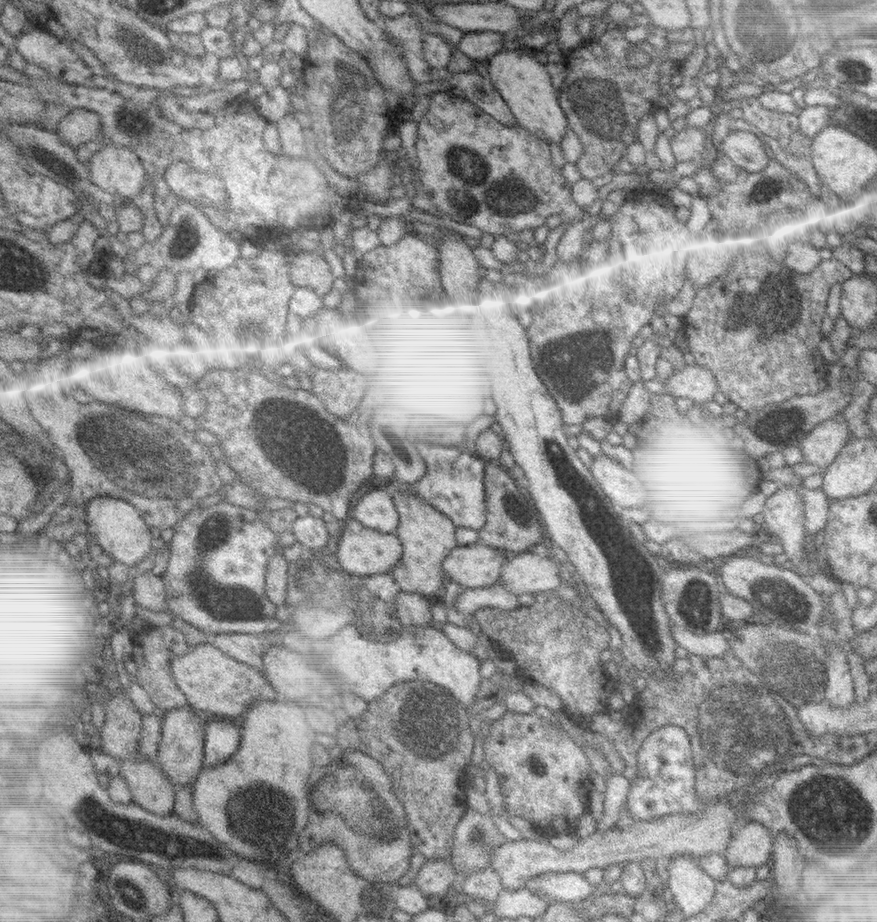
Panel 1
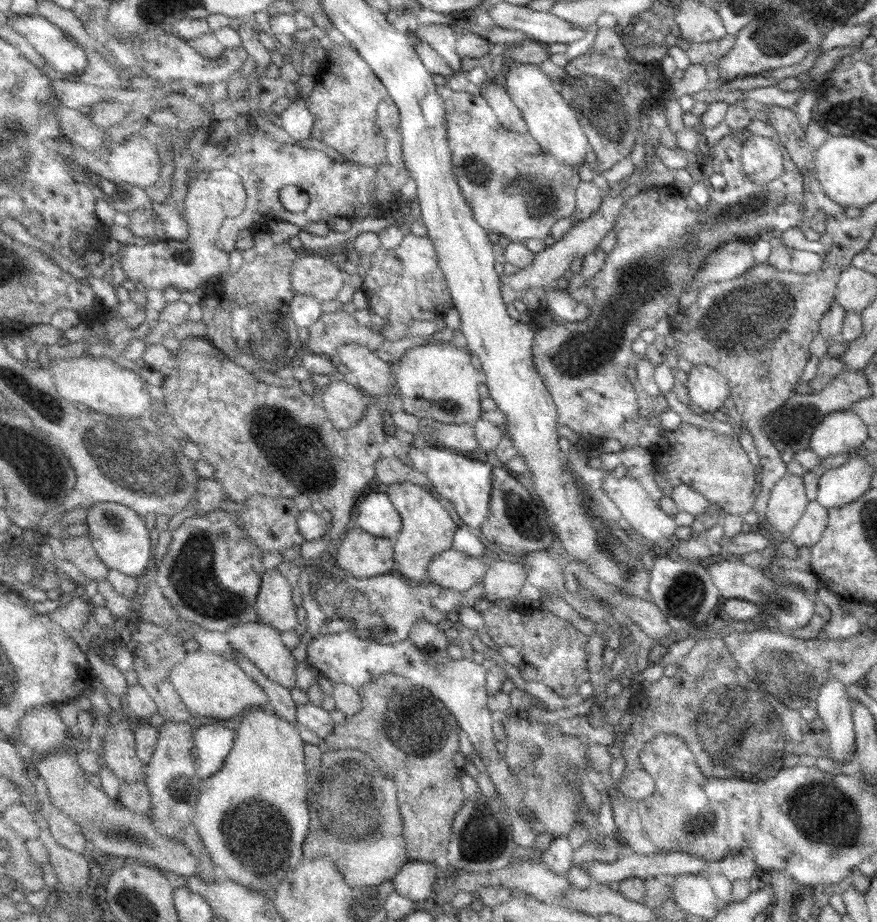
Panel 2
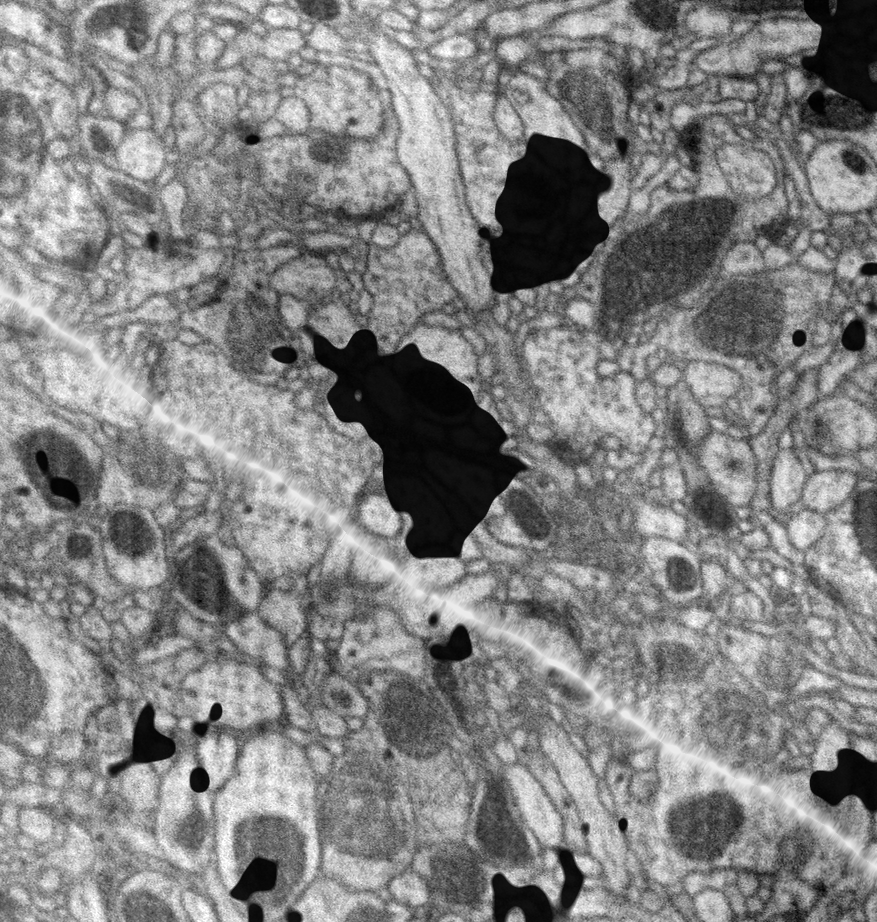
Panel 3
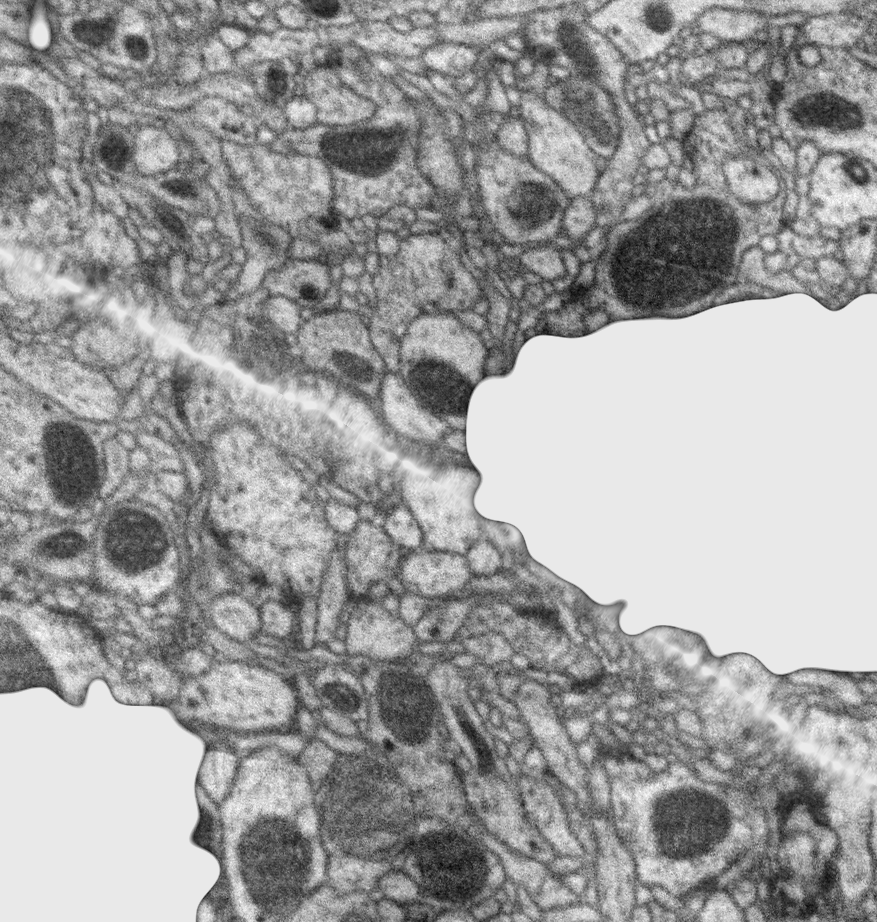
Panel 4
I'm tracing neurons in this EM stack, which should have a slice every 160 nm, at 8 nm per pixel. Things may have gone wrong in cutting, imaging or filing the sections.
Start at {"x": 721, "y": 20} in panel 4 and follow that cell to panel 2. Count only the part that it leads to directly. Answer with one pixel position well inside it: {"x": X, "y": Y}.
{"x": 697, "y": 23}

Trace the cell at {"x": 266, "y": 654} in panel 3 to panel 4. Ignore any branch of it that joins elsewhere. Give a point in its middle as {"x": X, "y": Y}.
{"x": 238, "y": 619}

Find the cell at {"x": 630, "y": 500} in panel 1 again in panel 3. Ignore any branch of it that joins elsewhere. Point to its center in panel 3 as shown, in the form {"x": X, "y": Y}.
{"x": 650, "y": 520}

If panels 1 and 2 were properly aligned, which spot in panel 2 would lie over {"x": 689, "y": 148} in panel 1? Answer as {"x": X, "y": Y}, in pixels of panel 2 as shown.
{"x": 696, "y": 147}

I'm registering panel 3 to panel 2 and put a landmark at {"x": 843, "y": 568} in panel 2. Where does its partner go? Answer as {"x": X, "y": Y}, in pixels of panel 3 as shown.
{"x": 836, "y": 563}

